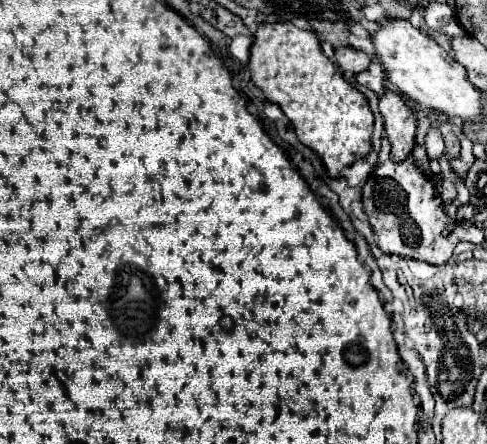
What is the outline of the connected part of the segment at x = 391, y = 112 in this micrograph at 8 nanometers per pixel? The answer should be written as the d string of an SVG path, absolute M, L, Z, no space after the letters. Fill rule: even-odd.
M385 91L379 99L379 111L385 119L385 131L391 141L391 157L393 161L403 161L415 147L415 131L417 131L417 117L405 105L403 97L393 91Z

